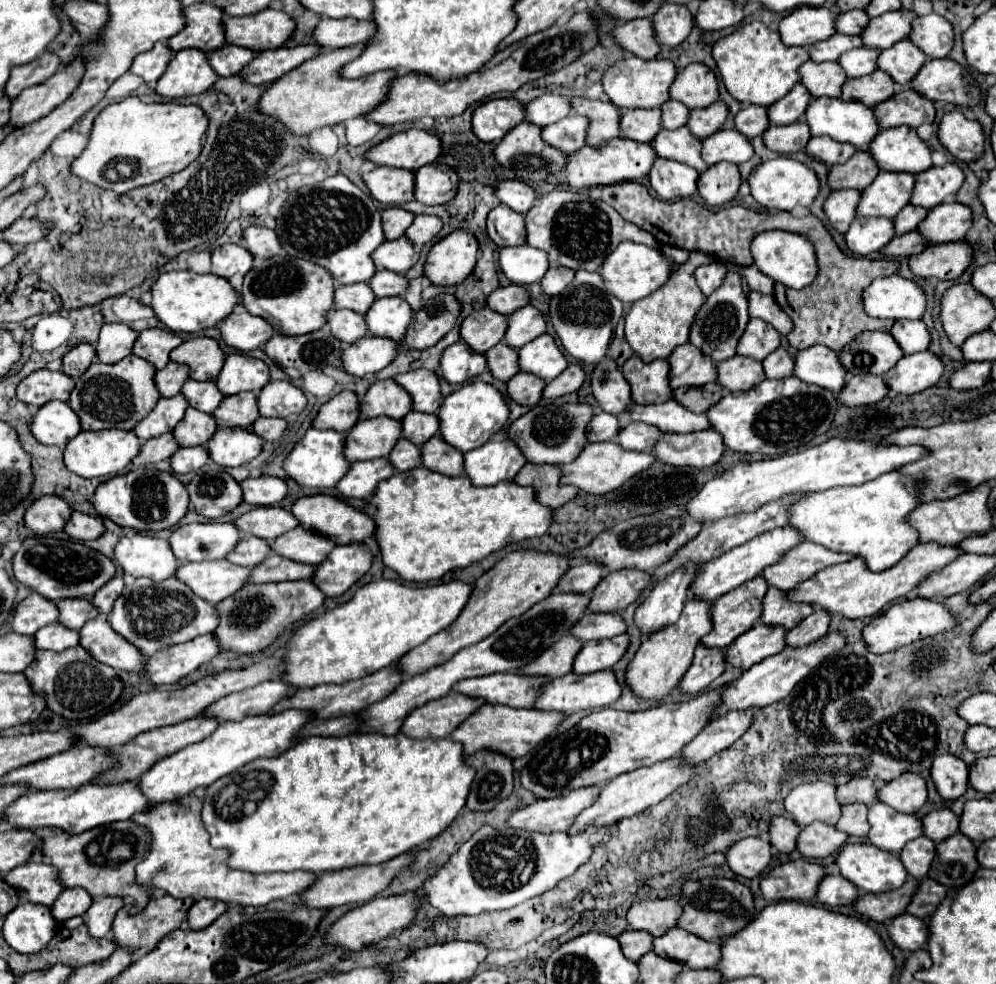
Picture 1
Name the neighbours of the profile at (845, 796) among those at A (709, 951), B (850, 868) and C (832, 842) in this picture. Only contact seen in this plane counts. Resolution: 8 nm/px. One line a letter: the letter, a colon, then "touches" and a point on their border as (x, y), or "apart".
A: apart
B: apart
C: apart

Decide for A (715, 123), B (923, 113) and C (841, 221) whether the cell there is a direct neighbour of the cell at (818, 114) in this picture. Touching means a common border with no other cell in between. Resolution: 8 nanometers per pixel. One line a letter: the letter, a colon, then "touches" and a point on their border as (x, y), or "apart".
A: apart
B: touches (876, 119)
C: apart

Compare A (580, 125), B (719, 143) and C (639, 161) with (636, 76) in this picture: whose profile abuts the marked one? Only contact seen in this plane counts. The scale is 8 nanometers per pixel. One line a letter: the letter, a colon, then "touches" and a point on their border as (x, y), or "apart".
A: apart
B: apart
C: apart

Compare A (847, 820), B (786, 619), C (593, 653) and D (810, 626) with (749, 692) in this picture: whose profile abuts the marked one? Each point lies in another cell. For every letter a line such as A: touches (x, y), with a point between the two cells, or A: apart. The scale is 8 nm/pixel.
A: apart
B: apart
C: apart
D: touches (807, 644)

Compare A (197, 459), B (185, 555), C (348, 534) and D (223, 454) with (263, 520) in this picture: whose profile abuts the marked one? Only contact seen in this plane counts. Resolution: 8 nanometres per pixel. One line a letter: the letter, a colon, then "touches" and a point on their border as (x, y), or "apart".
A: apart
B: touches (239, 529)
C: touches (295, 516)
D: apart

